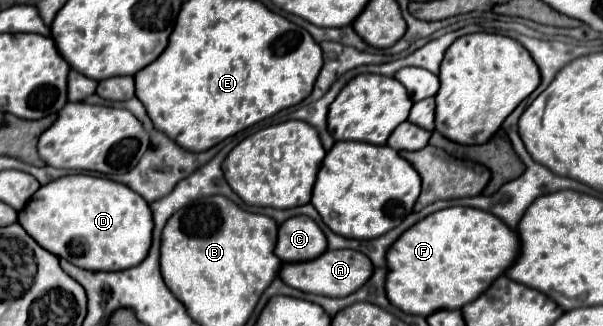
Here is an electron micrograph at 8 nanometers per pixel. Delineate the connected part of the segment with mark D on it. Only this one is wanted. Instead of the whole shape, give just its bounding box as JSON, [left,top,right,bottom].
[19,174,153,272]

